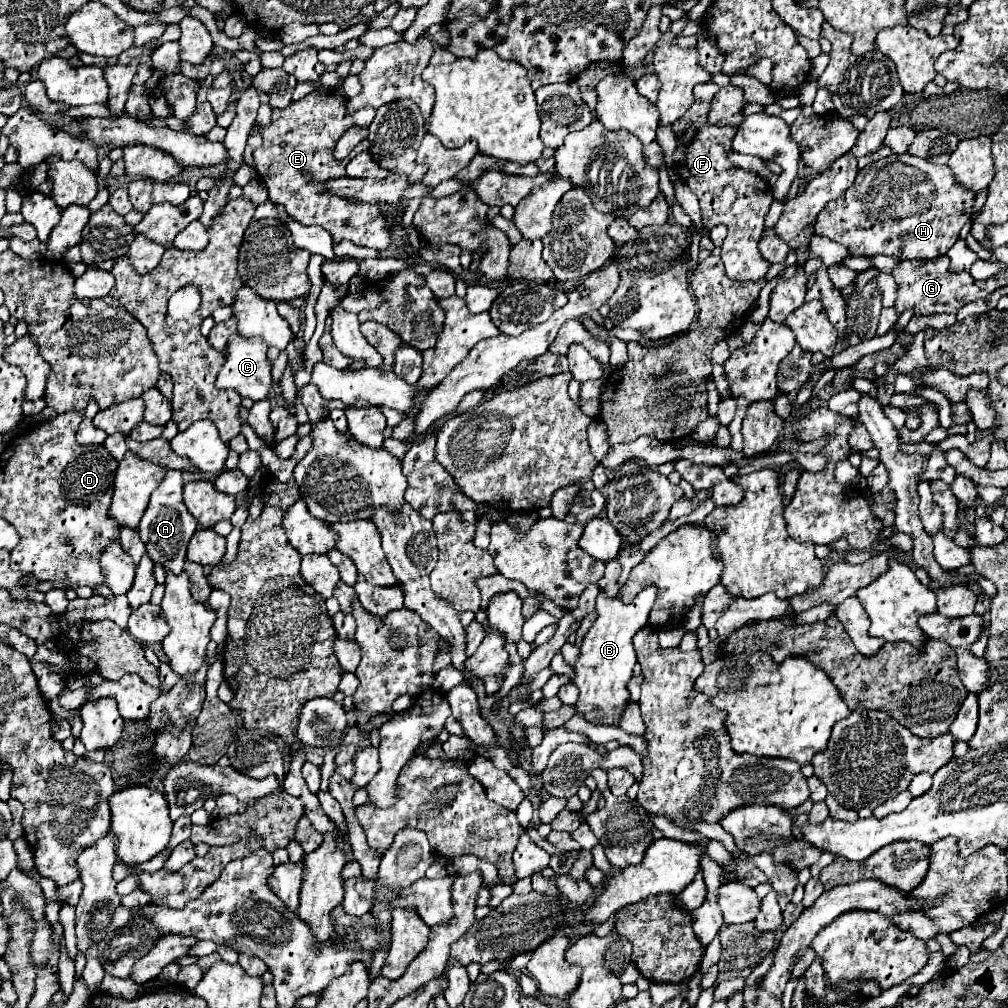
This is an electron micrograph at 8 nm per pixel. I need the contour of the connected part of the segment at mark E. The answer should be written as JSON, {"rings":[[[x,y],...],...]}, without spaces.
{"rings":[[[334,91],[310,93],[304,99],[290,103],[286,109],[274,109],[272,125],[262,131],[264,143],[254,151],[254,163],[256,173],[268,187],[270,199],[284,205],[286,213],[294,221],[326,229],[332,235],[334,243],[348,239],[354,245],[384,251],[390,247],[390,227],[386,225],[386,219],[380,213],[380,205],[358,203],[346,197],[326,193],[326,183],[330,179],[346,177],[346,165],[350,163],[350,159],[370,148],[369,141],[365,139],[354,148],[350,157],[338,161],[332,155],[338,139],[350,127],[368,127],[374,115],[376,109],[372,107],[348,113],[346,101],[340,101]]]}

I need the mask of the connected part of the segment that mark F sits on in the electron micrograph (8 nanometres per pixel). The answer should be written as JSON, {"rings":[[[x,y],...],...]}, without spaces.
{"rings":[[[704,83],[694,87],[694,105],[674,123],[674,125],[690,125],[688,129],[678,133],[676,151],[674,151],[674,171],[680,179],[696,193],[702,209],[704,227],[714,227],[724,223],[728,227],[728,235],[722,243],[722,261],[726,265],[726,275],[738,281],[754,281],[762,279],[770,269],[770,263],[762,261],[758,253],[758,241],[764,231],[764,217],[772,205],[772,189],[768,181],[764,181],[758,173],[744,171],[728,160],[727,153],[732,151],[732,139],[738,127],[714,127],[708,121],[710,101],[720,91],[716,83]]]}

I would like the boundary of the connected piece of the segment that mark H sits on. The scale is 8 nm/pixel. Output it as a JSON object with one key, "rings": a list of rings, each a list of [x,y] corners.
{"rings":[[[910,153],[890,155],[858,171],[852,187],[820,211],[814,231],[848,245],[852,255],[936,259],[958,241],[974,199],[976,193],[960,185],[948,165],[934,165]]]}

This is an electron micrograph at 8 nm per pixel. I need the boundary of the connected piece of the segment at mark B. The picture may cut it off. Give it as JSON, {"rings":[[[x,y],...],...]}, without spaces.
{"rings":[[[644,589],[628,605],[618,601],[618,597],[606,597],[604,593],[598,595],[596,599],[598,619],[594,621],[588,635],[584,637],[580,647],[580,657],[572,665],[574,667],[572,683],[580,691],[580,697],[576,701],[576,713],[580,713],[588,723],[612,725],[612,727],[620,723],[622,713],[630,701],[626,683],[630,681],[632,667],[636,665],[632,637],[646,625],[656,593],[658,593],[656,589]]]}

